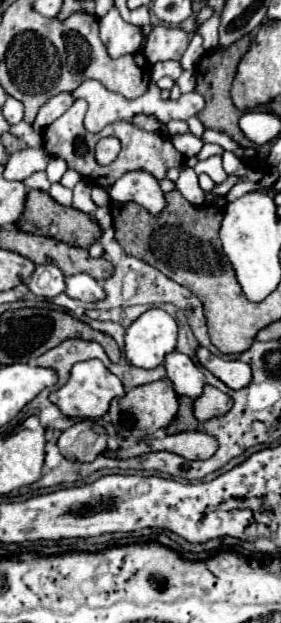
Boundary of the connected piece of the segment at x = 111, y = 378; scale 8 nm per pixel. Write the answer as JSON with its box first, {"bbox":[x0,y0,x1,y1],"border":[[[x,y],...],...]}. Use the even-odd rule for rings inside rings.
{"bbox":[50,360,124,418],"border":[[[86,360],[86,362],[78,362],[74,364],[72,372],[70,372],[70,380],[66,382],[66,386],[54,390],[50,394],[50,400],[60,408],[60,412],[64,416],[70,416],[70,418],[102,418],[108,408],[110,408],[110,402],[114,398],[120,398],[124,396],[124,386],[122,382],[104,368],[104,364],[100,360]]]}

